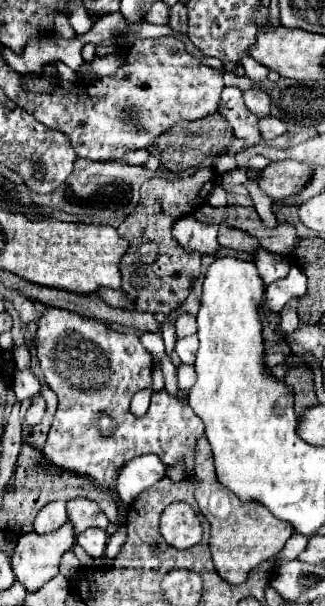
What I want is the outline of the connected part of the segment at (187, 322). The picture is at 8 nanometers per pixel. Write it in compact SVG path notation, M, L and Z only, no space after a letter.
M182 313L176 319L176 337L186 337L197 333L196 317L188 313Z

